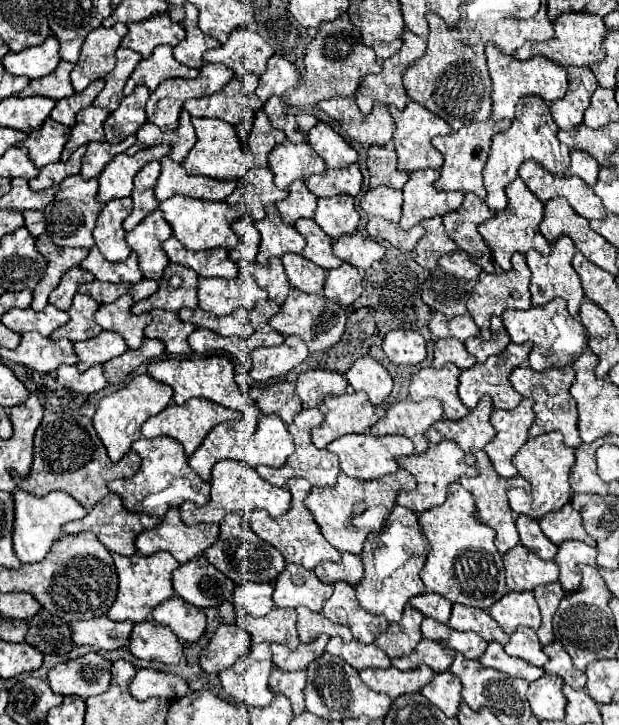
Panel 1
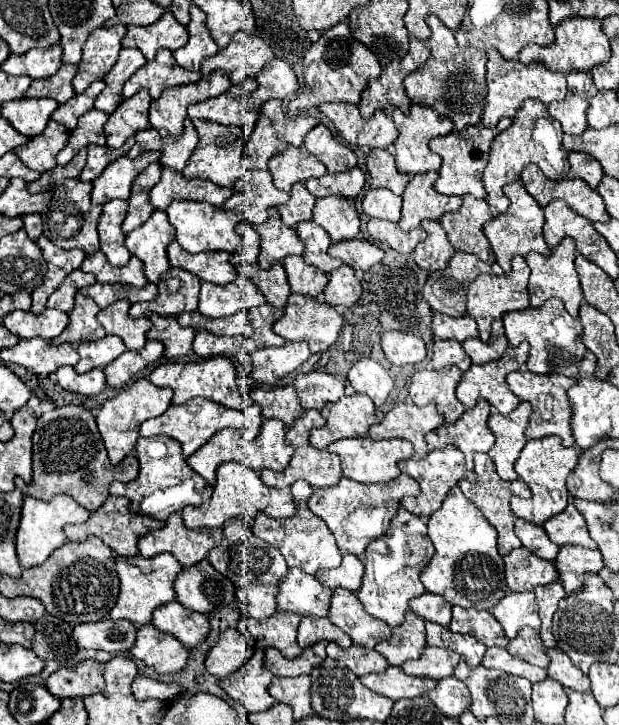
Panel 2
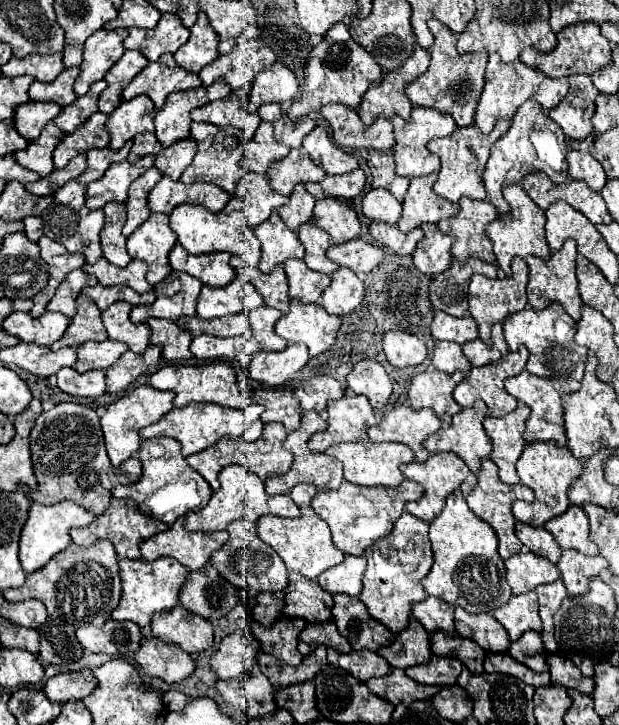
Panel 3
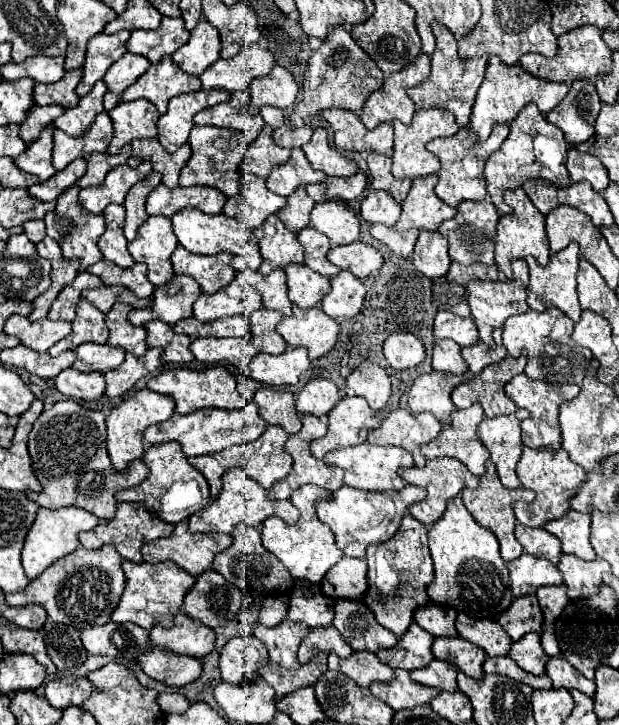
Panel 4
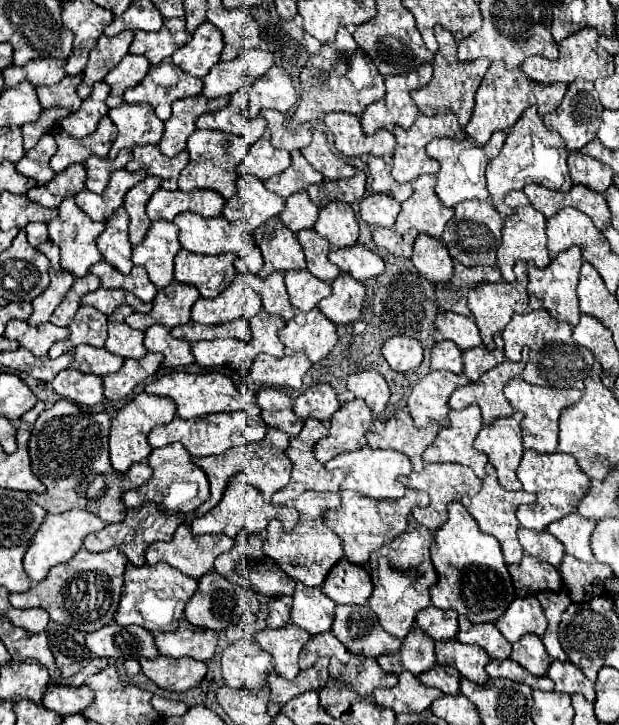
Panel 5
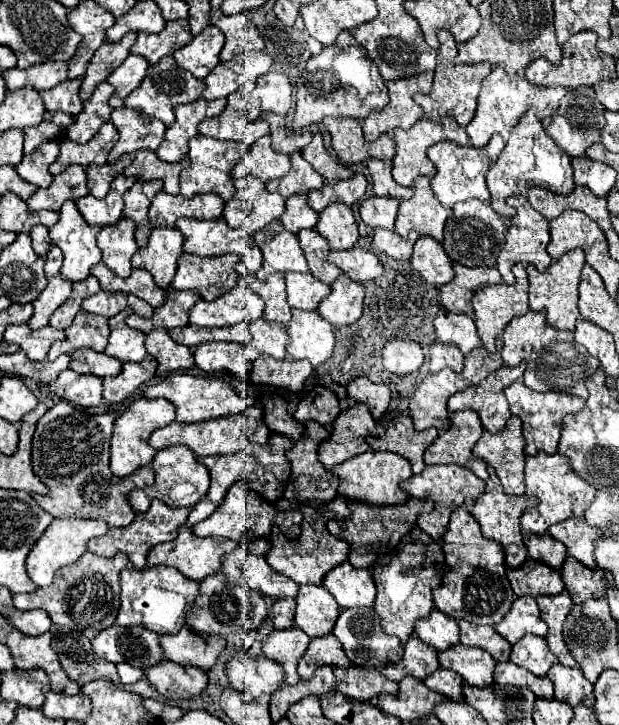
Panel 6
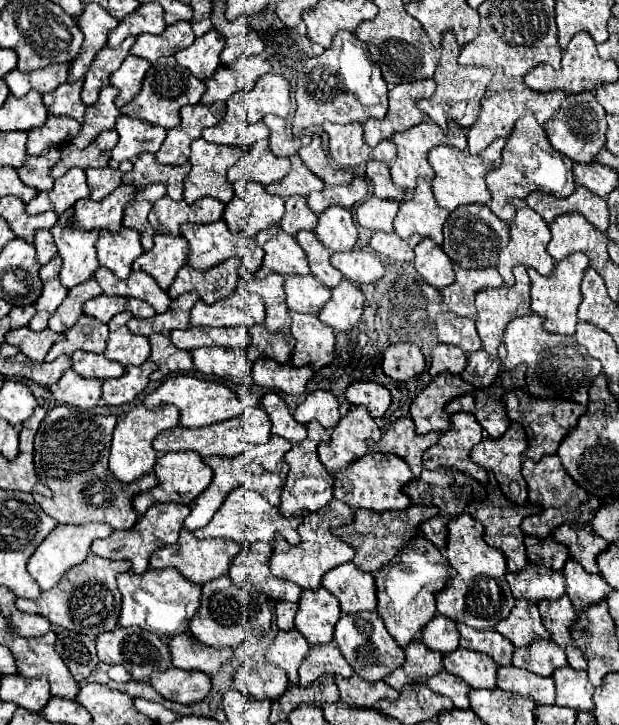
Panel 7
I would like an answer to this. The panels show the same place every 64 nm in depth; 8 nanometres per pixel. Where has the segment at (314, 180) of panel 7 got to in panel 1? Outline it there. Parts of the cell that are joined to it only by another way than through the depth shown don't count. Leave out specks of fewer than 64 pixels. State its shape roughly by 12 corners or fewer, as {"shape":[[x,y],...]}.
{"shape":[[308,142],[270,152],[274,184],[286,190],[326,170]]}

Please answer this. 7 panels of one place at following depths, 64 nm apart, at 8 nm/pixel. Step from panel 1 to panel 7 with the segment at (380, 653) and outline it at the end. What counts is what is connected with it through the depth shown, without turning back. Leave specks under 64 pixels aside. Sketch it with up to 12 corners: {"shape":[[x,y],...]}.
{"shape":[[352,674],[336,676],[340,698],[354,708],[374,708],[398,698],[384,680],[368,684]]}

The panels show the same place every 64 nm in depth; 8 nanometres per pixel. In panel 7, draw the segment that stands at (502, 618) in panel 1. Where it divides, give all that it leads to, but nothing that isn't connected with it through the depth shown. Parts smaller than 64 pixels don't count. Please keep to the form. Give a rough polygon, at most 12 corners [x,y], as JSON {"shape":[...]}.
{"shape":[[516,600],[496,624],[516,648],[534,638],[550,640],[530,600]]}

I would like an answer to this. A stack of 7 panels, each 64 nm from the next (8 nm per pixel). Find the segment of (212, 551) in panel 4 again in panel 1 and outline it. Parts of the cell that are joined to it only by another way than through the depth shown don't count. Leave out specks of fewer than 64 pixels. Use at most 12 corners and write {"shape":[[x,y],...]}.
{"shape":[[168,508],[156,528],[140,532],[136,548],[166,550],[180,564],[218,538],[218,524],[188,526]]}

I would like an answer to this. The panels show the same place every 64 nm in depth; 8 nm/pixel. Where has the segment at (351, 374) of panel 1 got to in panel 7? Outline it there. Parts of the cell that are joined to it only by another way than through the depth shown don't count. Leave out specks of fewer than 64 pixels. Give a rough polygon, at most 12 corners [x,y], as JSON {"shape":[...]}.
{"shape":[[358,380],[348,386],[346,400],[366,406],[372,418],[390,406],[388,388]]}

